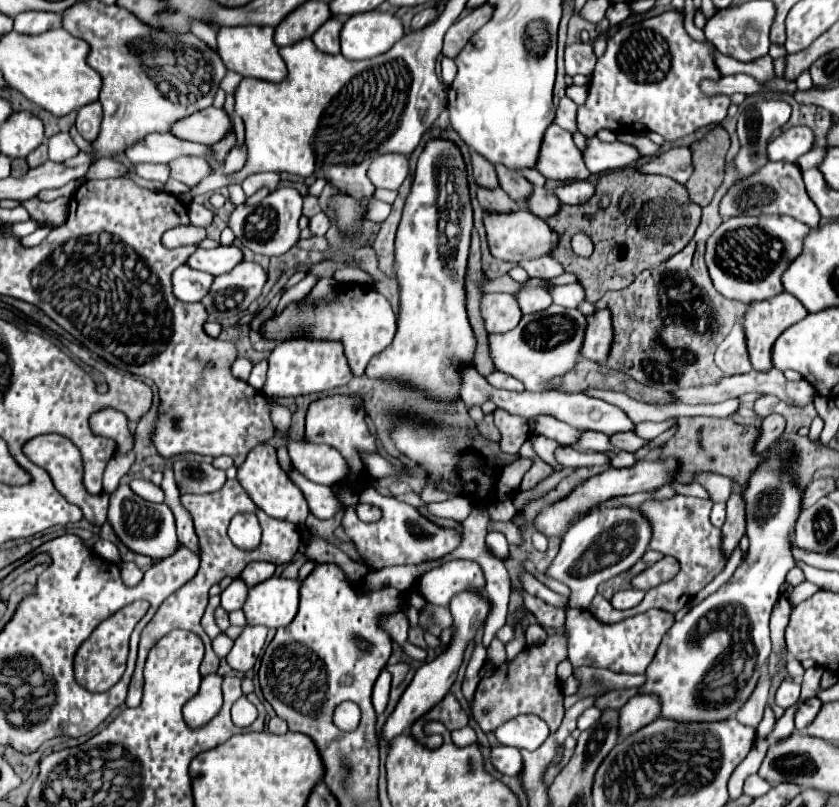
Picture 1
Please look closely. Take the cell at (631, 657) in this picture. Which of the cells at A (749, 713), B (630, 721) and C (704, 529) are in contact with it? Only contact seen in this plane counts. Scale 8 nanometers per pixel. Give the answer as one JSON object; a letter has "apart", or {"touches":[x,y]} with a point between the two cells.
{"A":"apart","B":"apart","C":{"touches":[628,616]}}

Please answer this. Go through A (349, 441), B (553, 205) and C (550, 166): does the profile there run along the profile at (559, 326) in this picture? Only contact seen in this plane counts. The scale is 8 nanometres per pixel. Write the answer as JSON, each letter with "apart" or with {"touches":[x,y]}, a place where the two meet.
{"A":"apart","B":"apart","C":"apart"}

